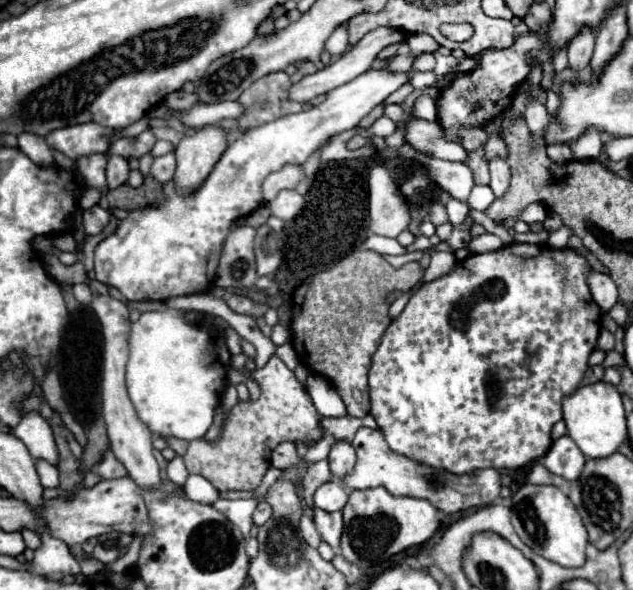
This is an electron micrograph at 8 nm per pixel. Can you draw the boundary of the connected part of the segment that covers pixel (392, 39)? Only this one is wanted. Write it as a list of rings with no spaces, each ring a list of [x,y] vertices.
[[[381,26],[381,28],[375,28],[375,30],[371,30],[371,32],[367,32],[349,52],[345,52],[335,64],[331,64],[331,66],[327,66],[327,68],[323,68],[323,70],[319,70],[319,72],[315,72],[315,74],[311,74],[311,76],[305,76],[301,82],[297,82],[297,84],[293,84],[293,88],[291,88],[291,92],[289,92],[289,98],[291,100],[295,100],[295,102],[301,102],[301,104],[305,104],[305,102],[309,102],[309,100],[313,100],[315,96],[319,96],[319,94],[325,94],[325,92],[331,92],[333,88],[337,88],[337,86],[341,86],[341,84],[345,84],[345,82],[349,82],[349,80],[353,80],[353,78],[357,78],[359,74],[363,74],[365,70],[369,70],[371,68],[371,64],[375,62],[375,58],[377,58],[377,54],[385,48],[385,46],[389,46],[389,44],[395,44],[395,42],[403,42],[407,38],[407,34],[401,30],[401,28],[387,28],[387,26]]]

